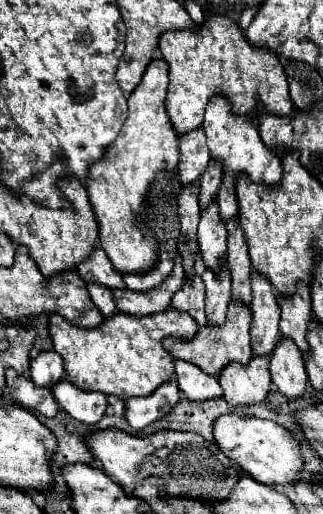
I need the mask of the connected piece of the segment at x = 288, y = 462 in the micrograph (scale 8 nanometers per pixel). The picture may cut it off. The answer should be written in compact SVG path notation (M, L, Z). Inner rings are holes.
M224 415L216 419L212 433L220 451L228 459L234 459L242 467L242 471L250 473L258 483L264 483L276 491L282 491L294 485L298 471L302 467L300 445L282 425L276 425L274 421L268 421L268 419Z

